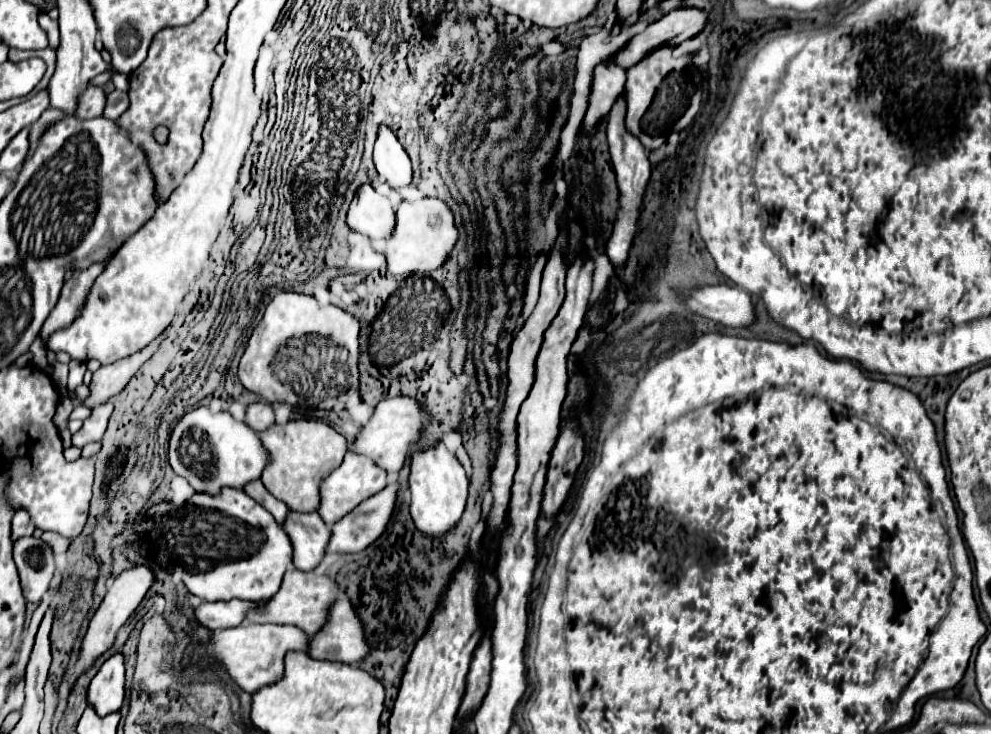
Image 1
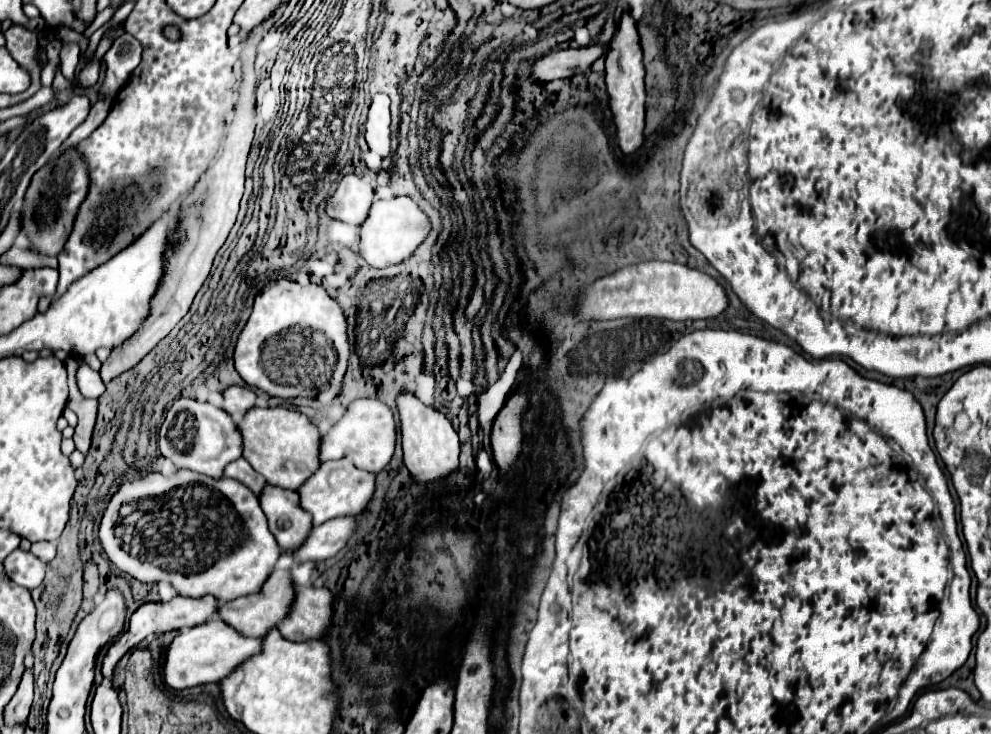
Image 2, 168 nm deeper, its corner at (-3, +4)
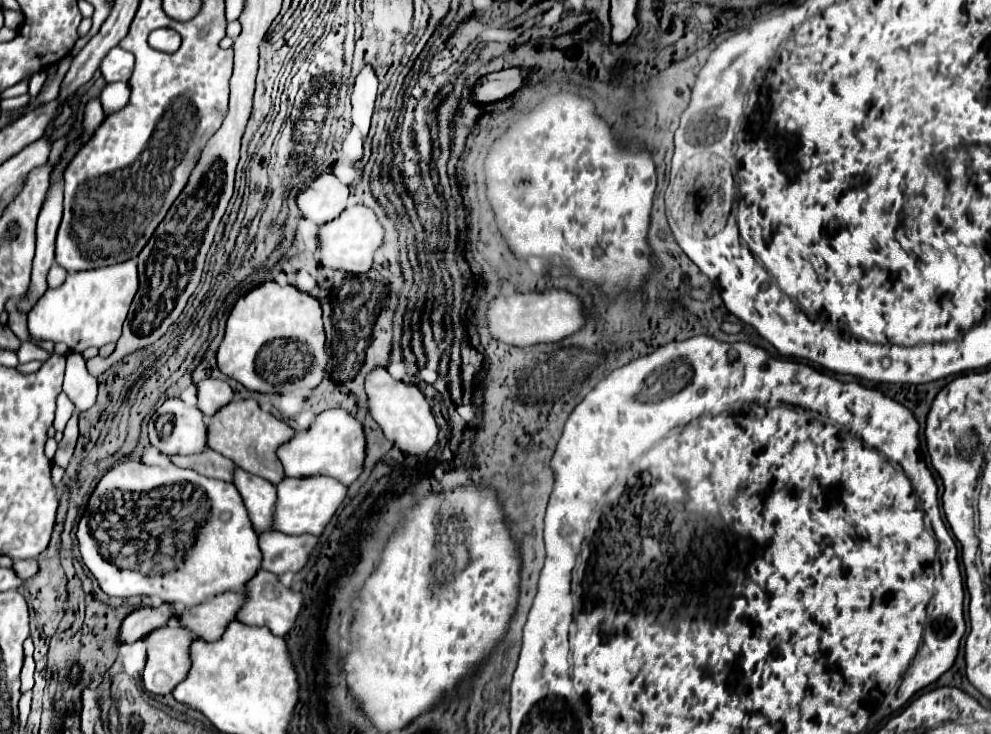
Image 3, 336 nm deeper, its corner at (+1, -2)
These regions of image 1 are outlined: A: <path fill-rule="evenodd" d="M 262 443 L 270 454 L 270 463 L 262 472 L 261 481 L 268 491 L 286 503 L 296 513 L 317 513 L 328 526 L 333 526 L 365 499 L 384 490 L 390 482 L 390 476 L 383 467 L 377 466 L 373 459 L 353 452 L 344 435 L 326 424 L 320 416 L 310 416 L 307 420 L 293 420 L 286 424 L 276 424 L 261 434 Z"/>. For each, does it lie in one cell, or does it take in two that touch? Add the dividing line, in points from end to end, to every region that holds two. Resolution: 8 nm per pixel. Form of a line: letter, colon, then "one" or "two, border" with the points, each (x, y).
A: two, border (351, 448), (338, 466), (319, 484), (317, 512)

